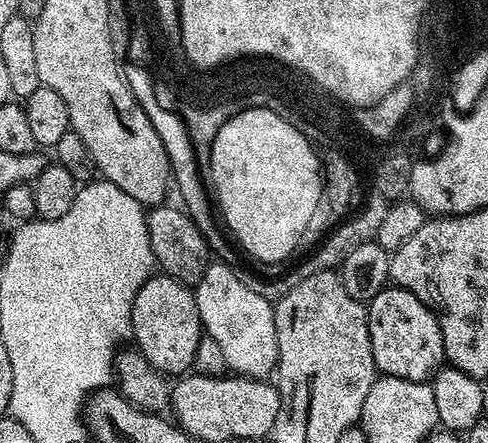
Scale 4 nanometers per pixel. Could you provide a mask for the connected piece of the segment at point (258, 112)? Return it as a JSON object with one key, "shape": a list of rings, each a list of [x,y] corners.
{"shape":[[[249,108],[235,113],[219,130],[213,142],[210,154],[213,171],[211,188],[214,193],[217,191],[215,204],[218,209],[221,207],[220,219],[223,224],[225,219],[224,227],[229,232],[233,231],[232,239],[265,264],[277,264],[287,259],[293,251],[298,251],[303,230],[307,230],[307,222],[311,222],[311,214],[315,214],[315,206],[321,197],[323,164],[319,156],[313,153],[312,146],[311,140],[295,130],[291,122],[263,108]]]}

